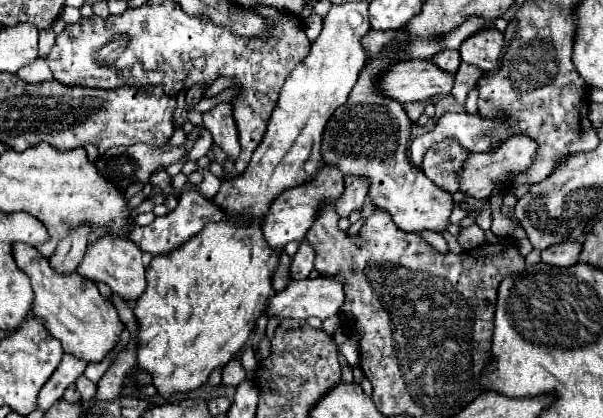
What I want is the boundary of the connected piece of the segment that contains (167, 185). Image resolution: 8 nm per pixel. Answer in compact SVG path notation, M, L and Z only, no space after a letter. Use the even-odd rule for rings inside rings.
M158 169L156 173L152 173L150 175L150 185L158 187L164 195L176 195L176 197L180 195L180 191L172 187L172 177L166 173L166 169Z

